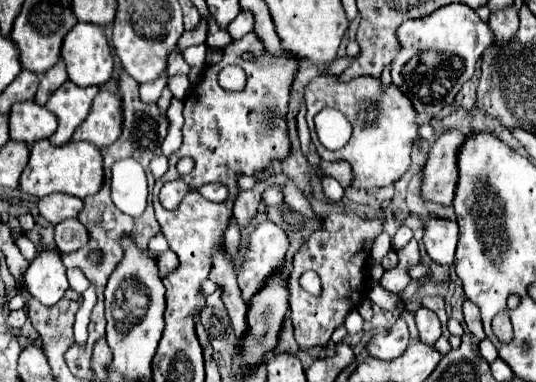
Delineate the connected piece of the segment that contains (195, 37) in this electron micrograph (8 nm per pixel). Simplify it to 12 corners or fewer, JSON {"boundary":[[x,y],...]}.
{"boundary":[[202,18],[196,30],[188,30],[178,40],[180,50],[204,44],[208,22]]}

